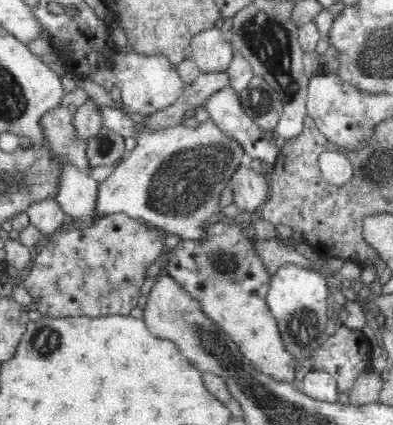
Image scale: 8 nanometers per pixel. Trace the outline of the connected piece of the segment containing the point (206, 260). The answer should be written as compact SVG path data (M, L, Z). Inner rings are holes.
M227 219L213 223L209 227L209 241L203 243L193 243L193 241L183 241L177 245L167 255L167 273L175 279L175 282L191 295L201 306L207 317L211 318L217 325L238 345L241 354L251 361L253 368L257 372L271 375L273 379L284 380L285 383L295 381L295 372L302 365L297 361L281 341L281 332L277 329L277 320L271 314L269 306L266 303L266 296L270 289L272 276L263 267L262 261L259 261L254 245L245 237L241 227L237 227L237 221L231 220L233 225L227 225Z

